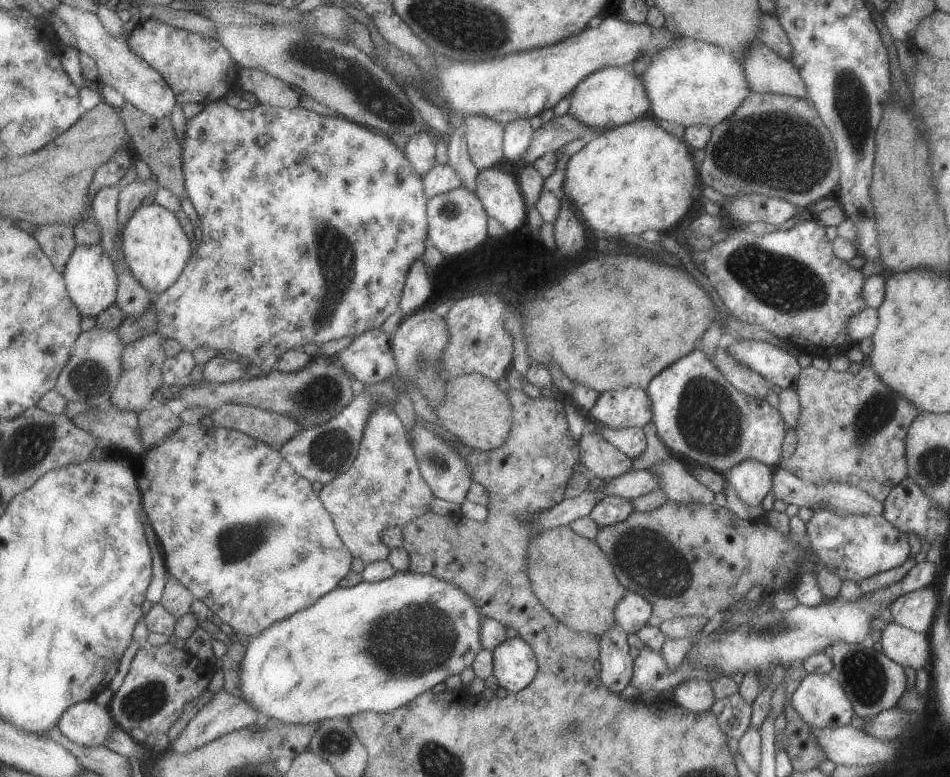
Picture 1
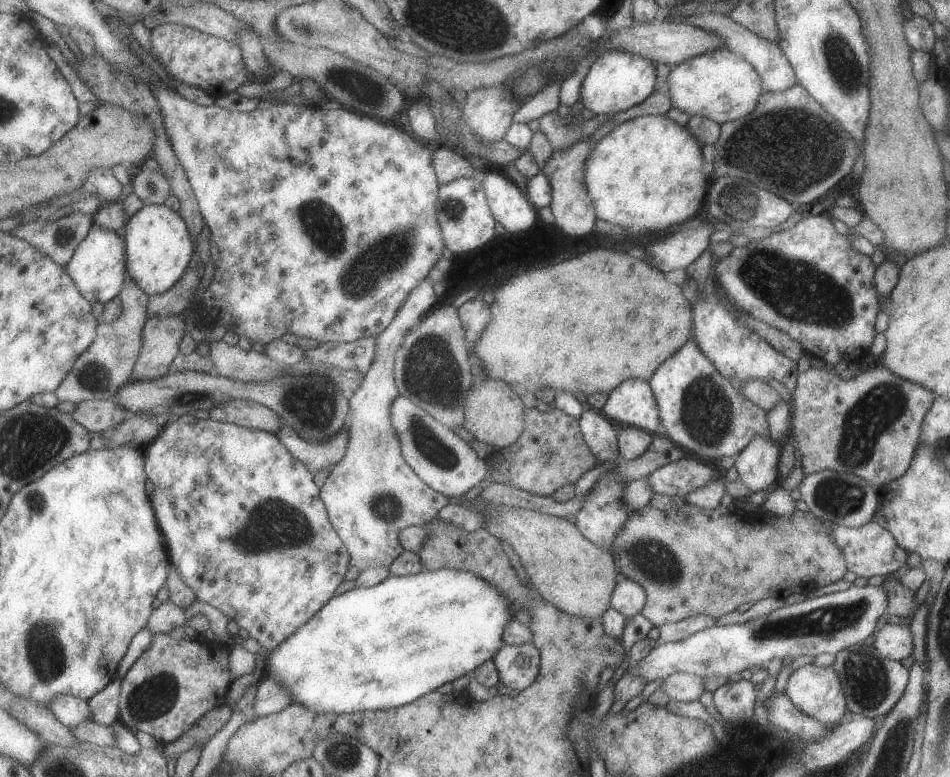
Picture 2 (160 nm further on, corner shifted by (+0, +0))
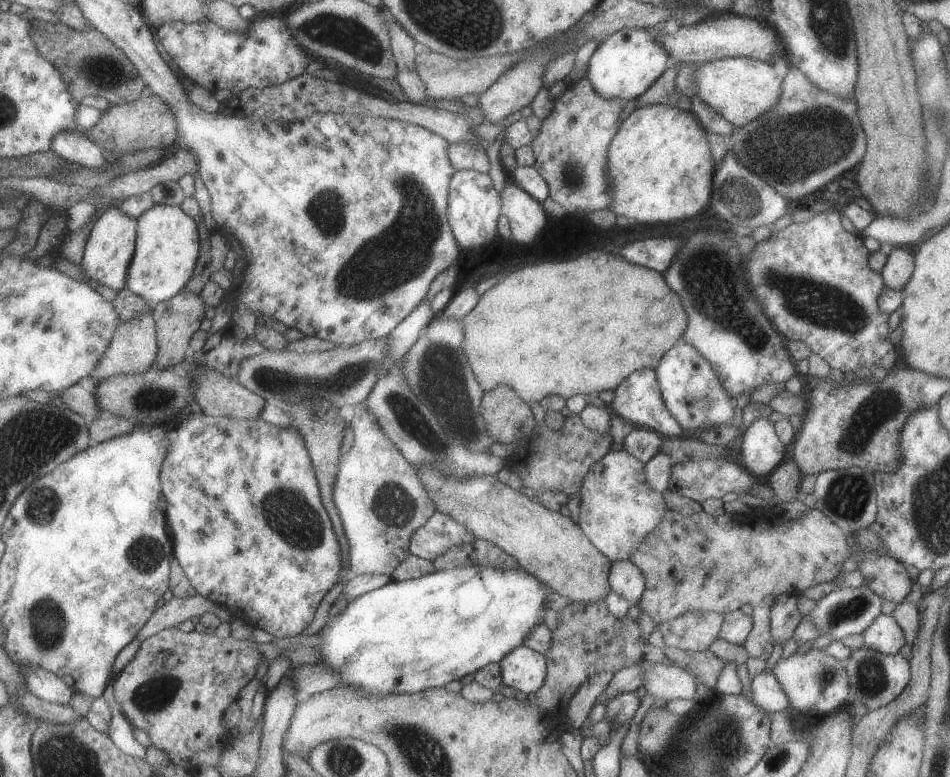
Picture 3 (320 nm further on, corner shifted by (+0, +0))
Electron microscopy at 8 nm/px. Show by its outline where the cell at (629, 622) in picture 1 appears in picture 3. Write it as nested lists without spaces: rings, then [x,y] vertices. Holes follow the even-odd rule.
[[[629,559],[610,564],[608,585],[611,591],[625,598],[629,605],[636,604],[645,590],[642,572]]]

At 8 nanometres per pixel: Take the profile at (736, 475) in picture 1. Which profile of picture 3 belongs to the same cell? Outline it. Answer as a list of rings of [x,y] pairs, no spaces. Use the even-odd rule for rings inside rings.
[[[758,417],[744,432],[740,443],[741,464],[755,478],[766,481],[783,458],[783,444],[767,417]]]

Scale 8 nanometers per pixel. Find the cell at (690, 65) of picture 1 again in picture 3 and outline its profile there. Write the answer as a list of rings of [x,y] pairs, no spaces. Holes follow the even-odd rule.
[[[729,57],[698,64],[695,67],[695,95],[699,95],[703,102],[723,115],[735,129],[770,111],[778,101],[782,78],[775,73],[771,63],[749,57]]]

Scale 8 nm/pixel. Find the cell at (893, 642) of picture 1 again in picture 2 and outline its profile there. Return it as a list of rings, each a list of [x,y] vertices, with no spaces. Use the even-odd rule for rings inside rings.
[[[885,623],[873,635],[872,647],[886,659],[900,661],[911,655],[911,632],[907,627]]]

